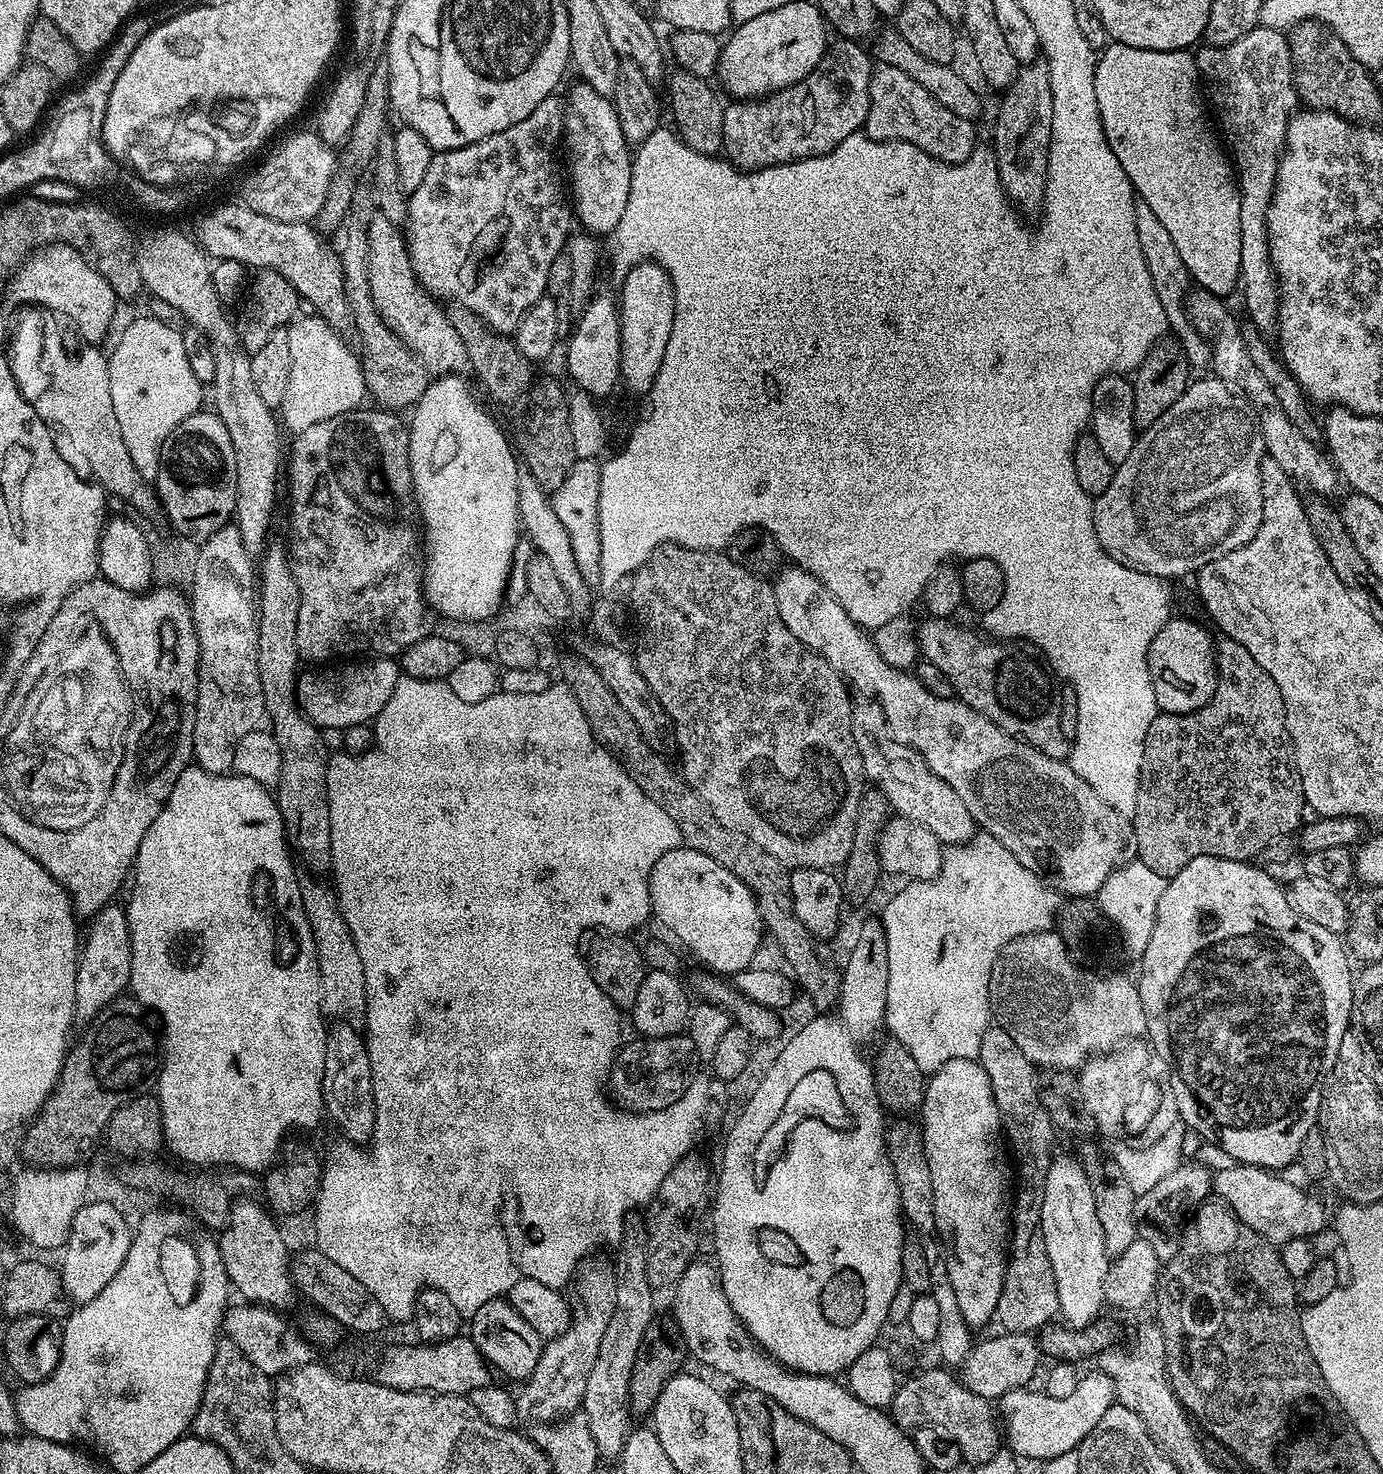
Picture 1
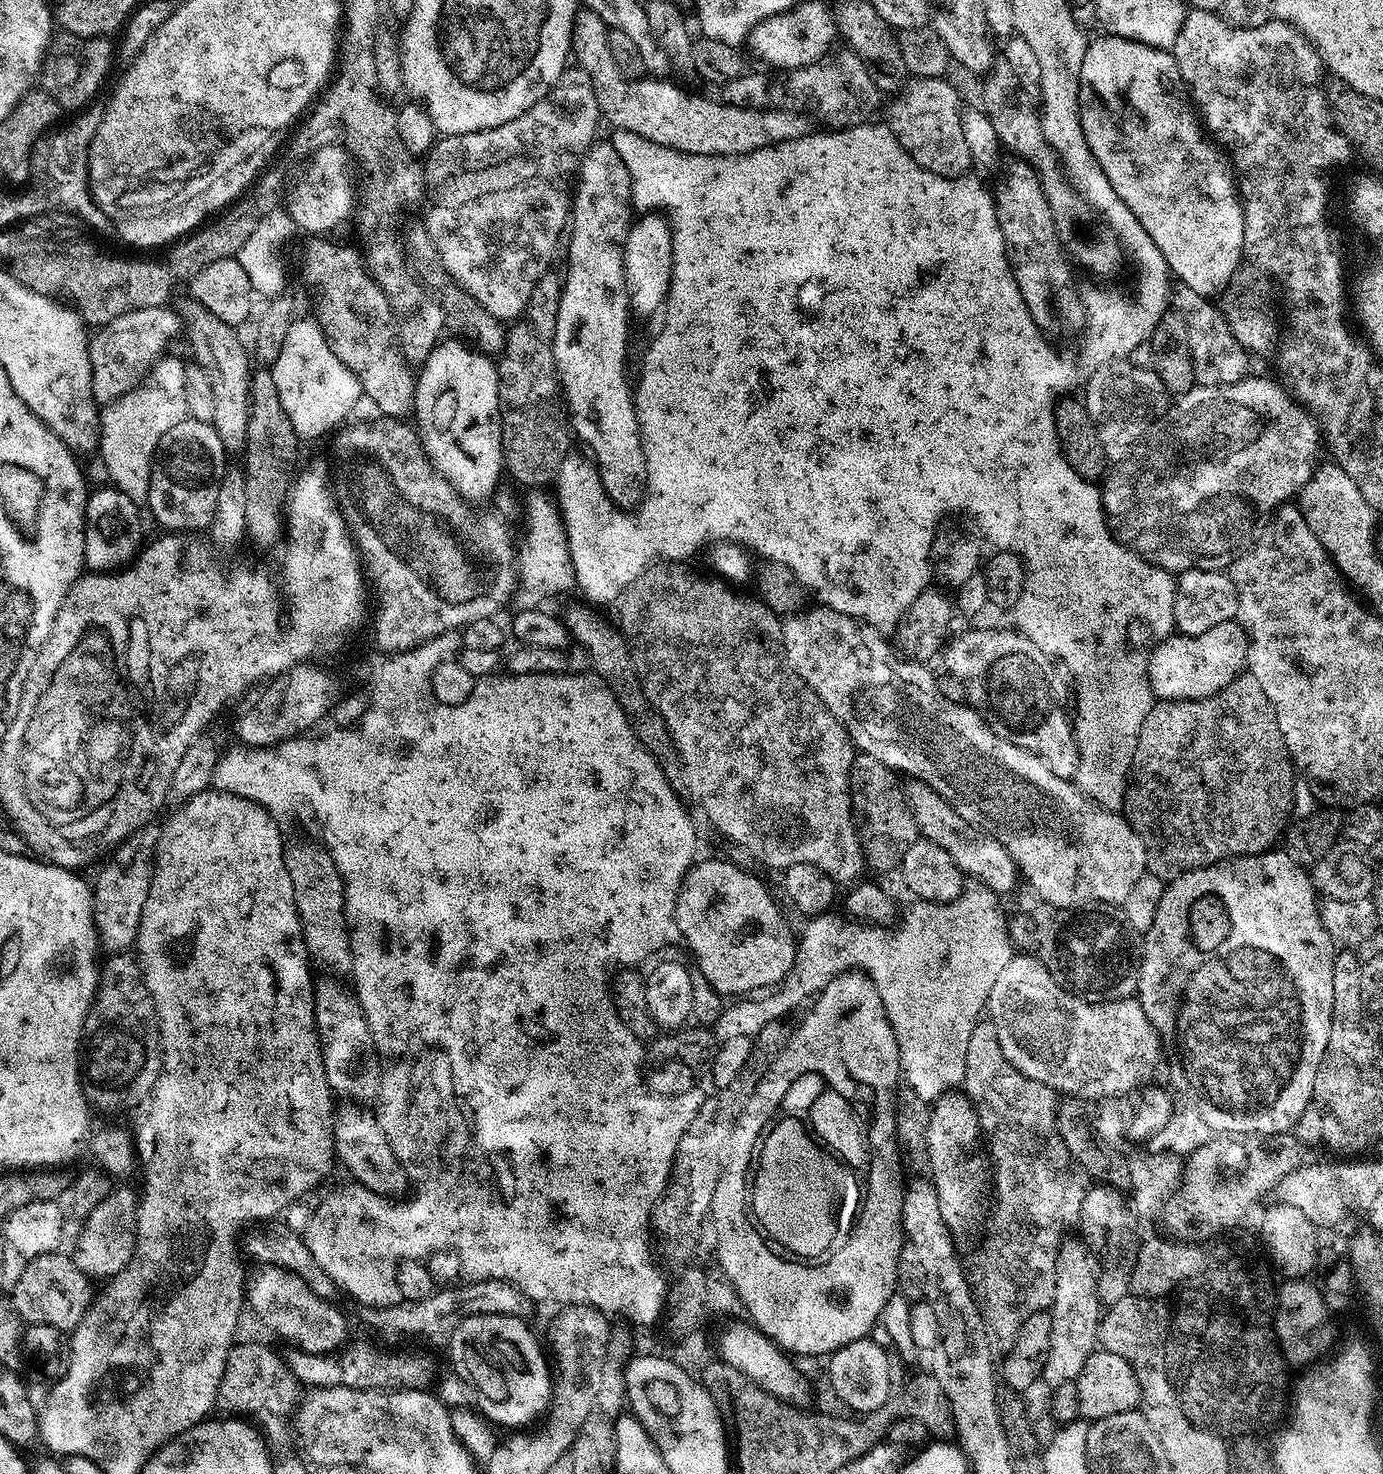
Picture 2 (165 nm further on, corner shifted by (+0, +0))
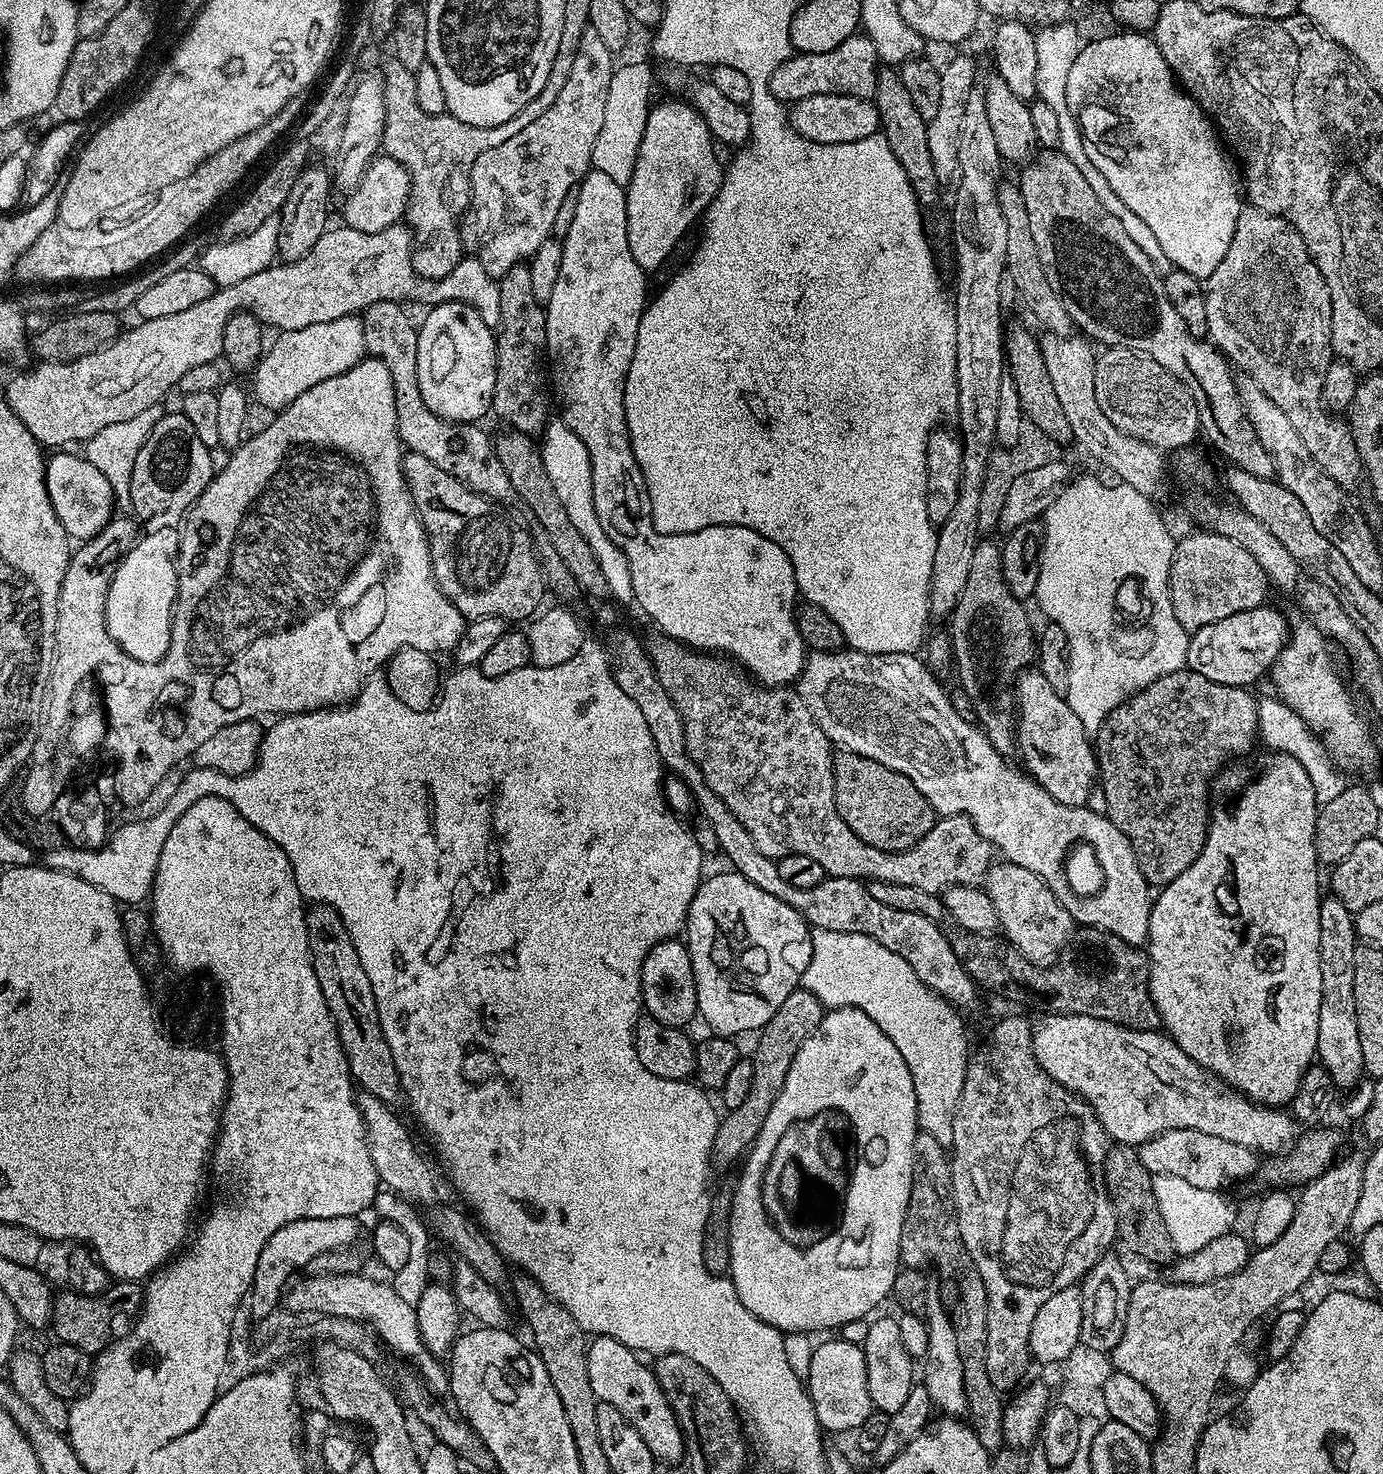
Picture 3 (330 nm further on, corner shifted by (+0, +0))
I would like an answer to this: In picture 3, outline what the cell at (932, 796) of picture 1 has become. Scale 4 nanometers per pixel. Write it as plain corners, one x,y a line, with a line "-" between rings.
996,862
988,869
986,891
990,902
994,902
994,910
1000,919
999,927
1002,932
1004,928
1003,935
1008,943
1013,944
1037,969
1055,965
1064,943
1072,936
1074,921
1050,886
1046,886
1038,874
1026,870
1026,866

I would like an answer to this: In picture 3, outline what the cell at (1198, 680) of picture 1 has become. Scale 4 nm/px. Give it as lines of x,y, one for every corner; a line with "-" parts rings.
1261,606
1254,610
1242,610
1242,614
1230,614
1230,618
1222,618
1219,622
1210,622
1210,626
1202,626
1197,632
1191,633
1188,641
1188,663
1187,667
1191,668
1193,672
1202,674
1202,678
1210,678
1210,682
1222,682
1226,686
1238,686
1239,688
1245,686
1252,686
1255,680
1260,680
1269,675
1272,670
1272,664
1282,654
1284,645
1288,643
1288,637
1290,635
1289,621
1284,621
1284,616
1276,608
1268,608
1269,606

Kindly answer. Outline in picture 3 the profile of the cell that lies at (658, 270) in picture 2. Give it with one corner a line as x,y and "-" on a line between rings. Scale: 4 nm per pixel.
672,99
676,100
664,100
649,111
642,142
636,148
634,174
626,186
626,238
630,238
630,254
634,254
634,262
645,270
660,268
667,262
668,255
687,234
688,227
695,220
697,223
702,213
711,206
724,180
724,168
716,157
717,145
699,110
692,107
687,99

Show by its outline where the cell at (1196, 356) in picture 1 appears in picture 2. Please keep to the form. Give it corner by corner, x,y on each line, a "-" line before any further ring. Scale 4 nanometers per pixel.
1185,286
1178,288
1177,292
1175,289
1171,293
1170,304
1178,314
1182,314
1182,322
1186,322
1186,334
1190,334
1188,349
1194,362
1197,385
1230,386
1244,379
1250,372
1248,368
1250,356
1234,338
1223,311
1217,305
1215,308
1212,305
1215,303
1209,297
1196,294
1194,290

